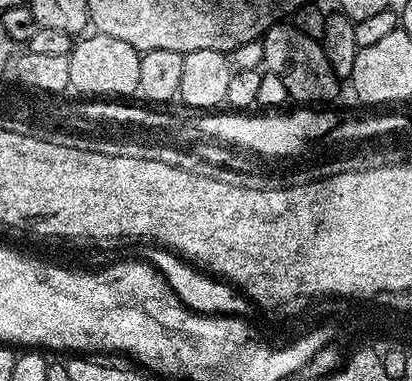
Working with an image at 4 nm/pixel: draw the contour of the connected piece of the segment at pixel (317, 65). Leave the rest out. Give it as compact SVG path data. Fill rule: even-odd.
M277 22L265 31L262 37L264 46L263 67L267 71L278 74L282 78L289 97L296 102L320 102L316 100L328 100L336 92L338 77L332 70L321 41L311 40L306 34L302 34L295 26L283 28L283 23Z

